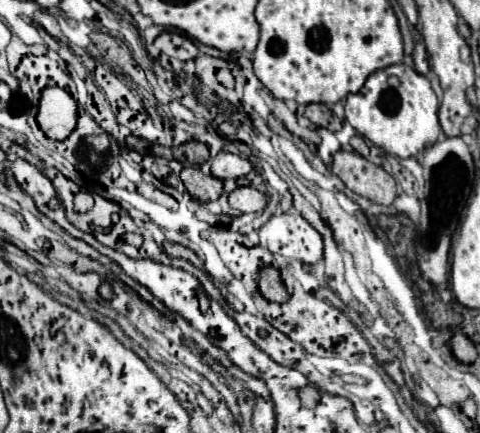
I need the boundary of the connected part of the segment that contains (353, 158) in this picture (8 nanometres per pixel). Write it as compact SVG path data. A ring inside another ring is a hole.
M337 151L333 155L331 169L351 191L367 197L373 203L391 205L397 195L393 175L355 151Z

